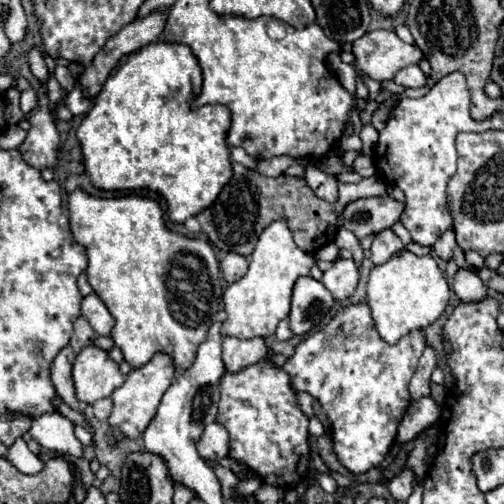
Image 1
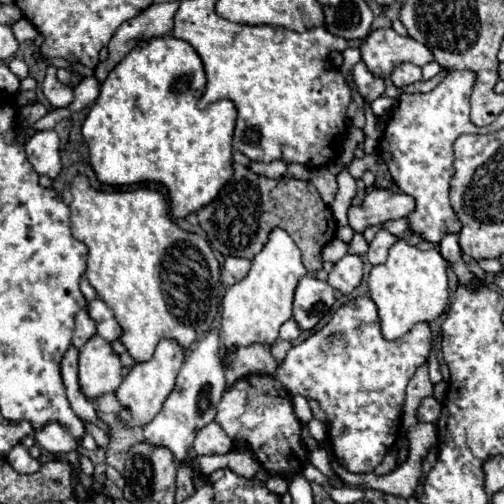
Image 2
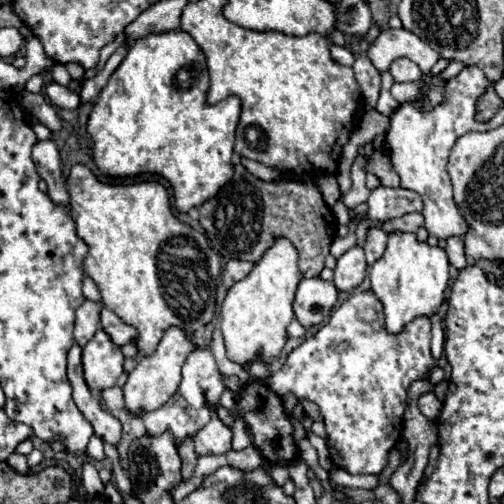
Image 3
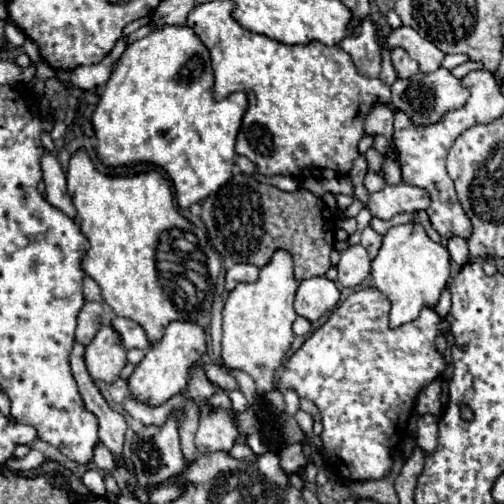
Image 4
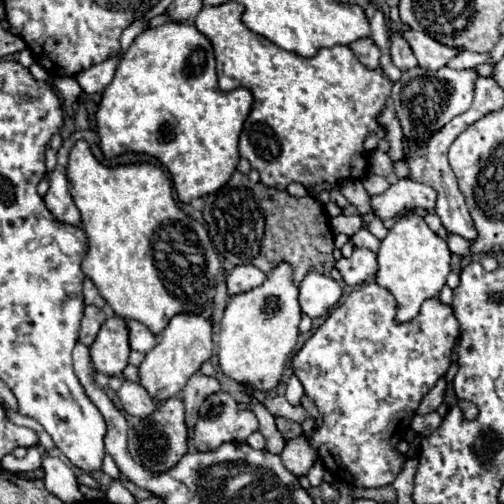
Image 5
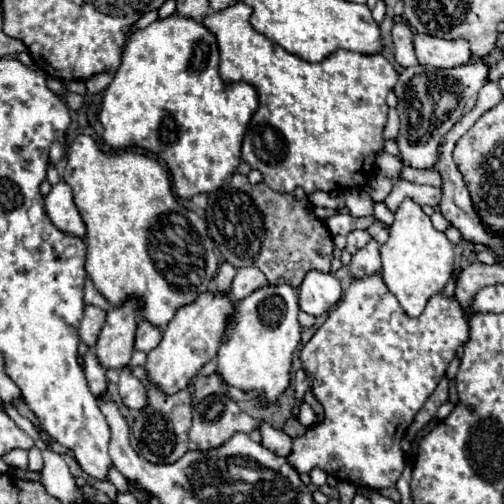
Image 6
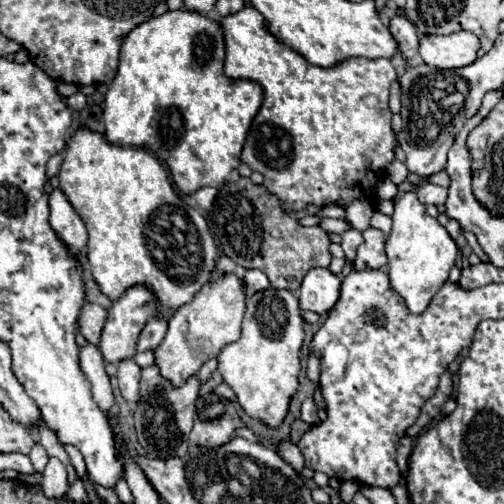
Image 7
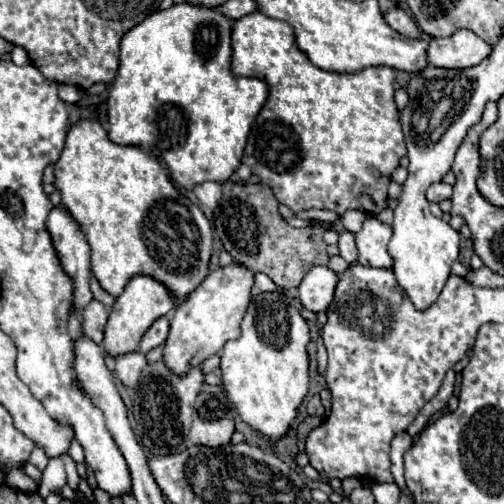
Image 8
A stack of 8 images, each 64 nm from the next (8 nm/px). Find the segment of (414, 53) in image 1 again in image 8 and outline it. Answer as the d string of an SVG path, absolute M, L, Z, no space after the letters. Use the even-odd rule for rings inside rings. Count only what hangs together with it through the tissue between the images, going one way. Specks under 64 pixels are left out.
M458 30L446 38L430 38L426 48L428 66L470 68L490 54L490 46L474 32Z

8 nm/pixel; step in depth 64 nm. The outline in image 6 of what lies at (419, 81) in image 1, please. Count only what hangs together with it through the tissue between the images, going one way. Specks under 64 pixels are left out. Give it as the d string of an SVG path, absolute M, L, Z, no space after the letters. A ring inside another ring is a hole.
M402 20L396 22L392 28L392 42L394 42L394 58L402 68L410 68L418 64L412 48L412 30Z

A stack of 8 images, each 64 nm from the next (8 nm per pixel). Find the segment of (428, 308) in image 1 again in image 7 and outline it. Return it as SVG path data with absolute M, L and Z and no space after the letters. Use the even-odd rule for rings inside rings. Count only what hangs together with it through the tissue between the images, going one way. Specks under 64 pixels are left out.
M406 192L396 202L392 222L392 232L386 242L390 286L406 302L406 308L412 314L422 314L432 296L448 280L450 268L454 266L458 256L458 248L450 234L436 222L436 218L426 214L426 206L416 200L414 192Z

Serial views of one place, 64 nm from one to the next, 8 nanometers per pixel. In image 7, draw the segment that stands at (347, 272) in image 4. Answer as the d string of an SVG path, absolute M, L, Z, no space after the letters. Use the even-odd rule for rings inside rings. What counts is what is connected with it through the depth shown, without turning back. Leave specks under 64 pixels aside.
M368 228L364 232L364 244L358 248L354 258L354 270L384 270L384 244L386 236L376 228Z

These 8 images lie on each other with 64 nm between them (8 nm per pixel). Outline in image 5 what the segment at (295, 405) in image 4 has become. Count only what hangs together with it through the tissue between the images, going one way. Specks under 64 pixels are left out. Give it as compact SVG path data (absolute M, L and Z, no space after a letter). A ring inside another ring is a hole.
M292 376L287 383L287 388L285 391L285 398L292 405L298 405L301 402L302 397L304 396L304 389L301 382Z

